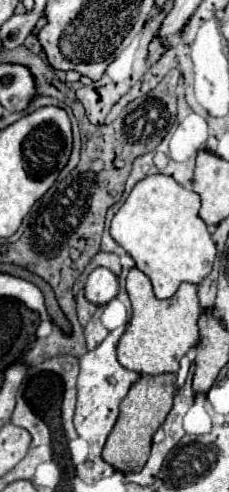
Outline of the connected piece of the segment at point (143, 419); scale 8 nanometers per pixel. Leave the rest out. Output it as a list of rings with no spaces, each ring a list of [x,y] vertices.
[[[174,373],[142,375],[130,387],[128,395],[120,403],[120,415],[118,415],[118,421],[116,421],[116,425],[114,425],[112,433],[108,435],[108,441],[102,449],[102,459],[122,473],[140,471],[150,455],[152,435],[164,423],[168,411],[172,409],[174,393],[176,393],[176,375]]]

